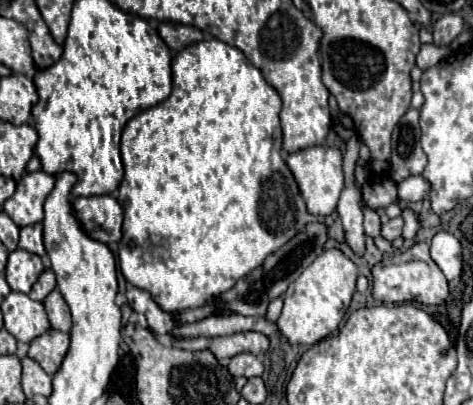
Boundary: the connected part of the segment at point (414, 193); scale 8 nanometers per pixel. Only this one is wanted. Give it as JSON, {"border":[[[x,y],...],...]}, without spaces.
{"border":[[[421,175],[407,177],[397,187],[397,195],[403,201],[423,201],[427,193],[431,193],[431,183]]]}

